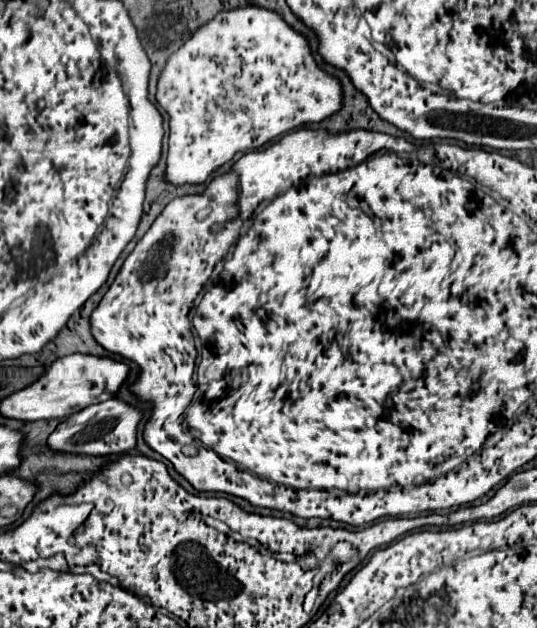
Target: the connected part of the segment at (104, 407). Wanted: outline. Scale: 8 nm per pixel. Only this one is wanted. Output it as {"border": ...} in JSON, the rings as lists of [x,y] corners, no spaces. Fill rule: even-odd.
{"border":[[[109,399],[97,405],[83,409],[81,413],[73,413],[67,421],[59,423],[57,429],[49,435],[49,447],[55,451],[67,451],[77,455],[111,455],[131,451],[135,447],[135,433],[143,413],[139,407],[133,407],[119,399]]]}

